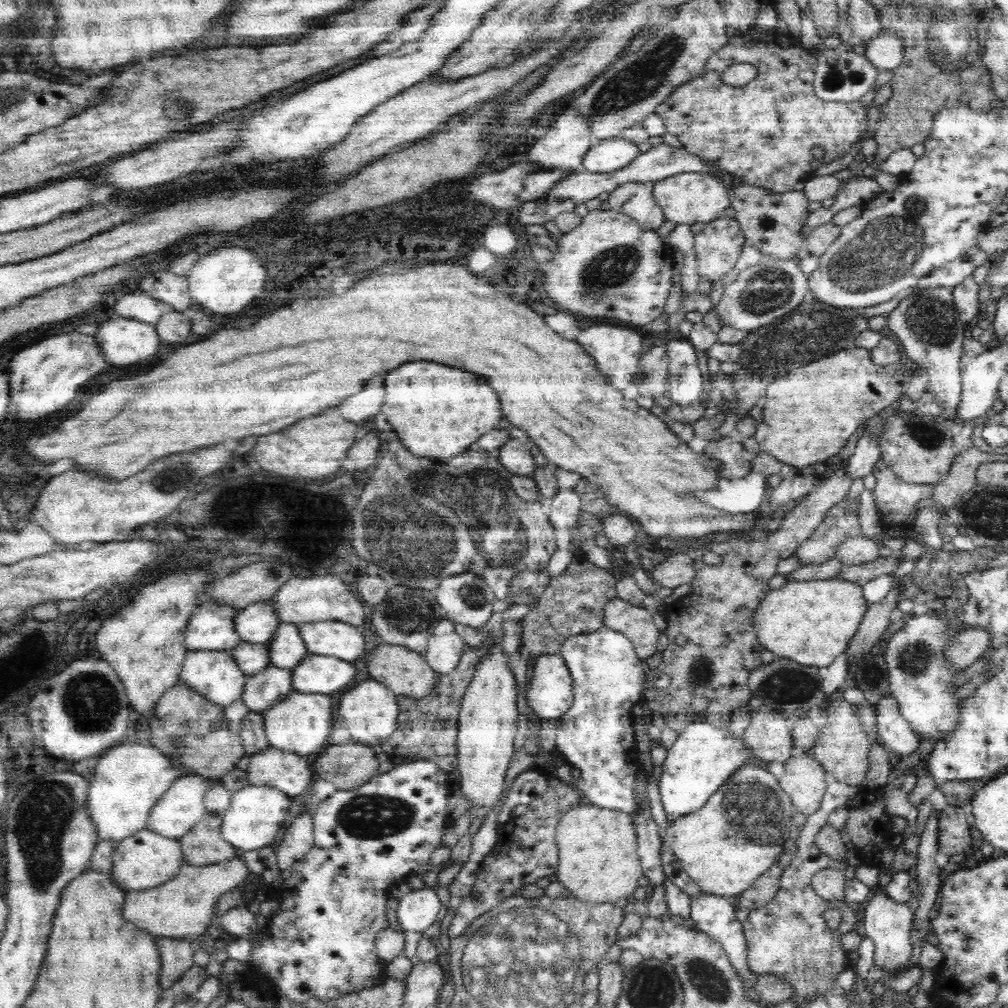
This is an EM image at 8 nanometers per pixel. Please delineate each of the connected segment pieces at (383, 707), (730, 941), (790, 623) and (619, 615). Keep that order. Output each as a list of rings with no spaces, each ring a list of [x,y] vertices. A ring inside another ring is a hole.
[[[366,680],[366,682],[360,682],[358,686],[354,686],[350,692],[346,692],[342,696],[340,708],[338,708],[338,714],[342,718],[346,718],[346,722],[348,722],[348,730],[352,734],[352,738],[356,738],[356,742],[364,742],[364,744],[376,744],[380,740],[383,741],[384,738],[388,738],[397,728],[396,720],[400,712],[397,696],[377,680]]]
[[[703,891],[700,895],[689,896],[689,898],[692,920],[702,932],[716,939],[725,948],[726,954],[731,961],[731,966],[736,969],[736,975],[743,980],[745,996],[758,1003],[758,993],[754,989],[754,984],[756,984],[758,976],[750,969],[748,957],[746,957],[746,939],[743,931],[743,923],[740,923],[736,919],[736,914],[734,913],[737,907],[725,896],[708,894]]]
[[[795,578],[784,586],[771,590],[760,601],[753,614],[753,629],[765,650],[774,652],[780,658],[788,658],[806,666],[830,666],[834,658],[848,648],[848,642],[856,634],[867,606],[868,603],[859,584],[838,578],[806,580],[806,582]]]
[[[616,596],[606,603],[603,613],[605,626],[630,638],[636,654],[642,660],[656,652],[661,630],[653,624],[652,612],[642,607],[642,604],[634,606]]]

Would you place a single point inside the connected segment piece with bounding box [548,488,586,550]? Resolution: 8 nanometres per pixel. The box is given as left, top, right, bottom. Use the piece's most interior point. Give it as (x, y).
(566, 503)

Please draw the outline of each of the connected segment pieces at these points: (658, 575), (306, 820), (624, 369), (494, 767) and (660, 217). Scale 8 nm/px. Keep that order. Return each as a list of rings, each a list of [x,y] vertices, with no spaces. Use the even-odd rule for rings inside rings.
[[[687,554],[666,557],[666,560],[656,565],[650,577],[657,586],[671,589],[690,584],[695,577],[693,557]]]
[[[300,814],[290,822],[290,828],[281,834],[275,845],[275,851],[280,870],[288,870],[292,864],[301,861],[312,848],[312,824],[314,820],[308,814]]]
[[[609,322],[586,328],[574,339],[586,349],[586,353],[592,354],[592,358],[596,360],[602,374],[606,374],[608,380],[612,382],[612,386],[616,386],[618,390],[624,390],[630,384],[630,378],[636,376],[640,357],[644,353],[642,339],[636,331],[626,326],[613,326]]]
[[[454,621],[454,628],[471,648],[488,648],[488,654],[479,660],[472,682],[464,694],[457,734],[458,788],[464,798],[469,799],[470,808],[467,812],[472,822],[475,818],[486,820],[487,814],[494,808],[503,791],[506,770],[515,752],[513,742],[519,716],[518,692],[516,678],[508,668],[509,654],[504,651],[502,643],[490,641],[491,632],[482,632],[476,627]]]
[[[625,182],[609,192],[611,209],[630,216],[642,228],[657,230],[665,222],[665,214],[653,197],[654,182]]]

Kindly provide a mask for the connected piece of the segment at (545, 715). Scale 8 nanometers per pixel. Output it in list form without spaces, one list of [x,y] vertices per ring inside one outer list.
[[[560,653],[538,655],[528,679],[529,710],[542,720],[562,717],[573,704],[574,682]]]

